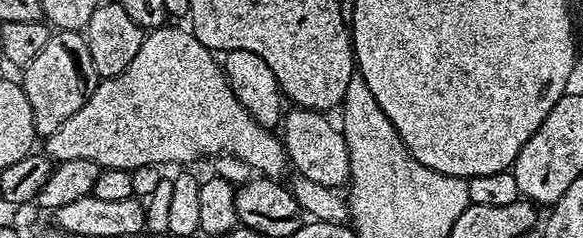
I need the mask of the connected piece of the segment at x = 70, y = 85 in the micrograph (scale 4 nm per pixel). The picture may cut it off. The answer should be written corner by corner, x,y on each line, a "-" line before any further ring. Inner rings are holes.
63,30
53,31
50,42
46,42
38,58
22,69
22,76
24,93
26,98
30,98
30,110
34,114
36,135
40,138
54,134
70,114
78,114
98,83
87,39
80,32

